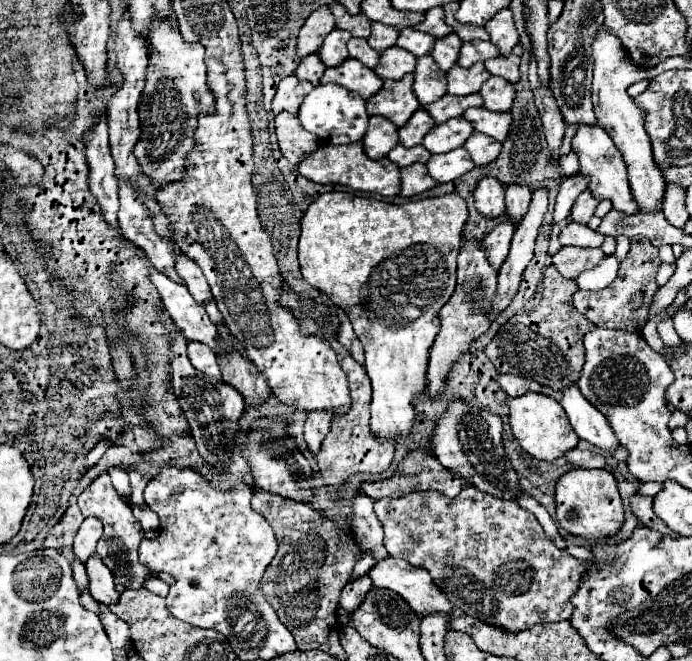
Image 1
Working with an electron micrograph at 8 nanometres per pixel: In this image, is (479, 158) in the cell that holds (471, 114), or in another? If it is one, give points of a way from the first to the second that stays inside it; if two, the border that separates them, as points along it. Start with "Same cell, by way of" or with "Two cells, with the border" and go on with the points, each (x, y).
Two cells, with the border (475, 132), (483, 133), (484, 135), (490, 136), (491, 138), (496, 139), (496, 141), (499, 141), (502, 144)

